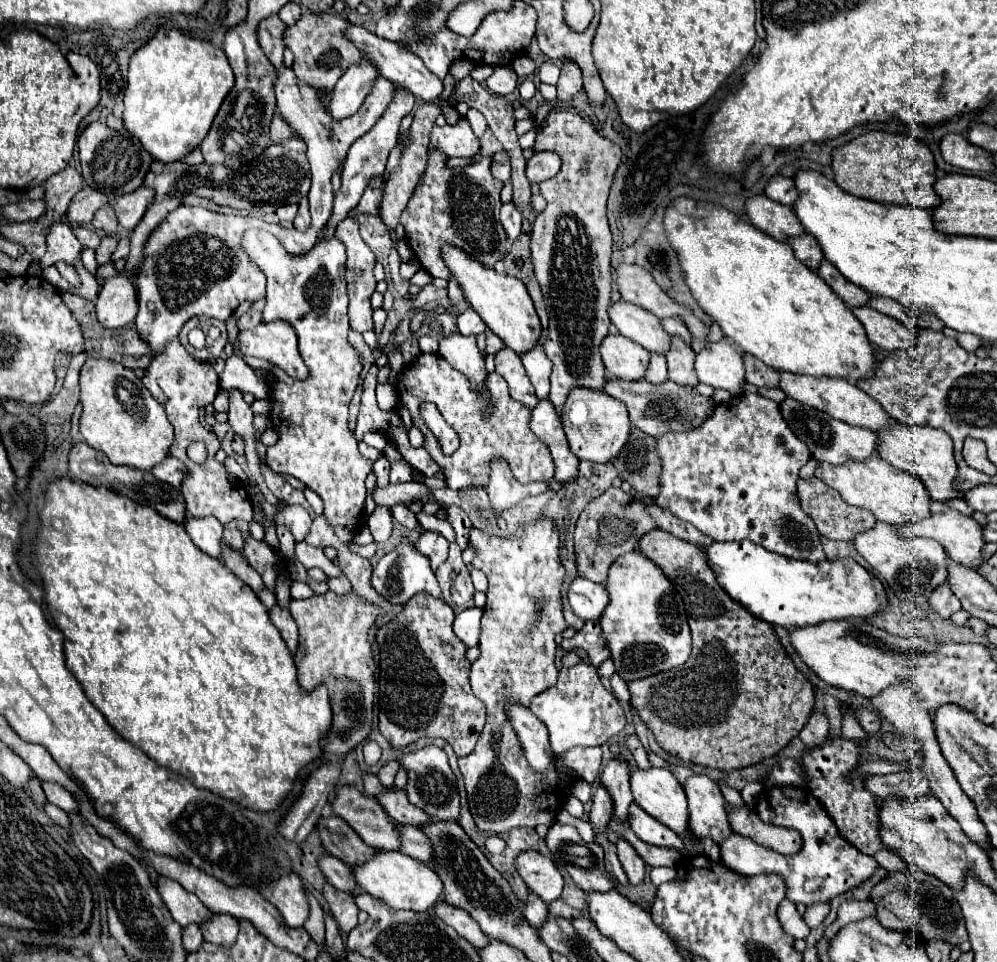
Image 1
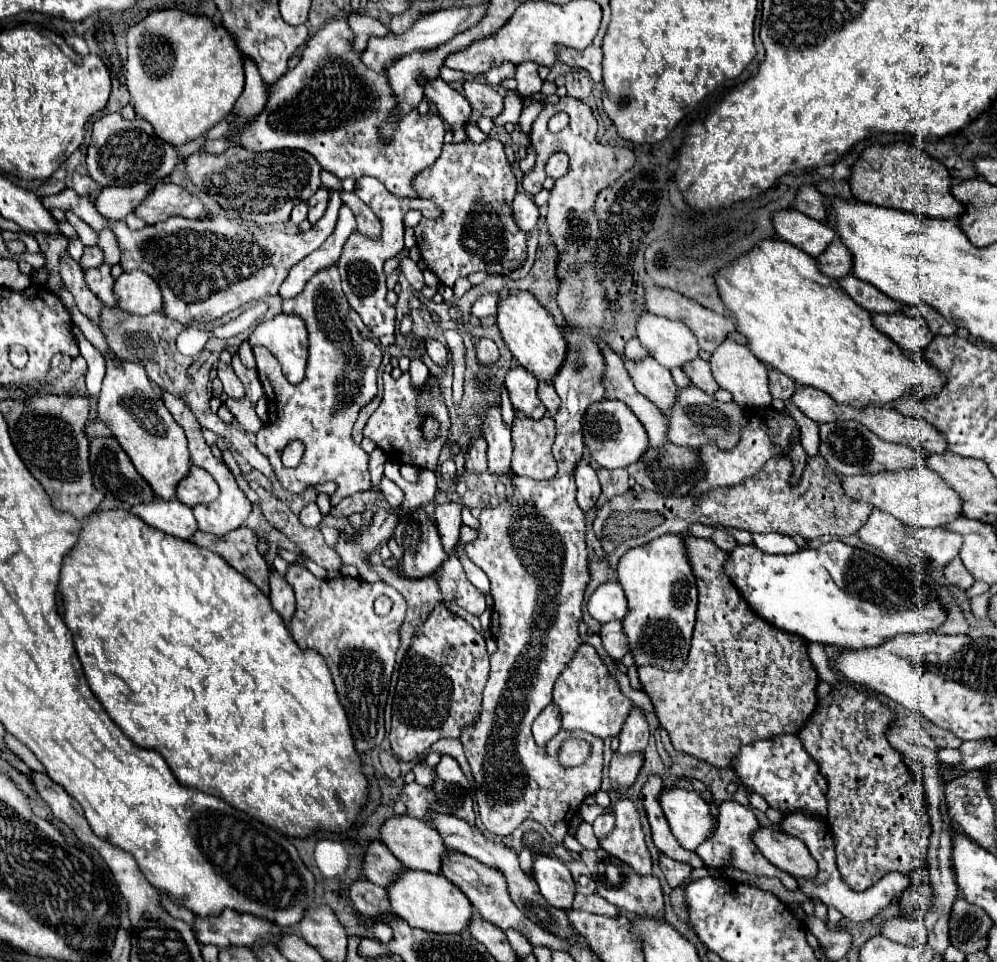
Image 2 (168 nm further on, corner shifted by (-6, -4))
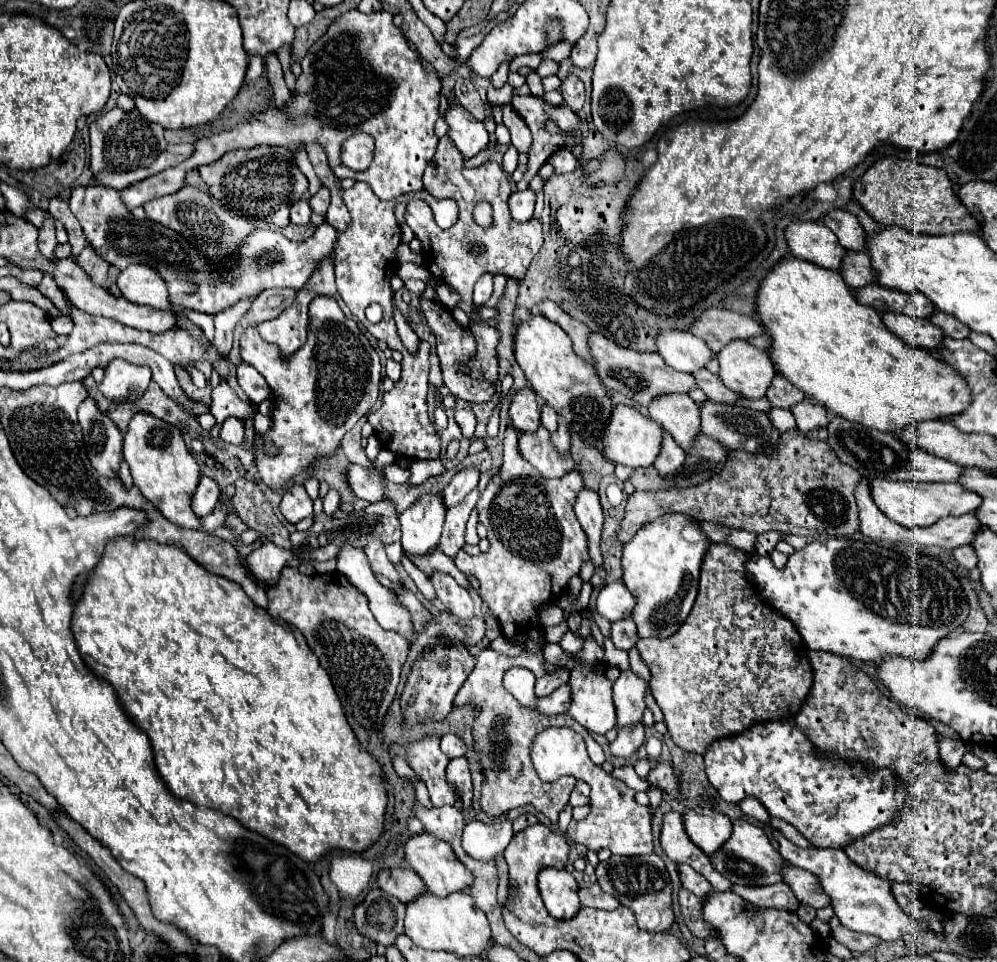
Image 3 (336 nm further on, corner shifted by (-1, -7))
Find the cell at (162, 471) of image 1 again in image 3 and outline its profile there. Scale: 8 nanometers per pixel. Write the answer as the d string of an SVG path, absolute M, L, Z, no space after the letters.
M201 477L199 485L191 497L191 509L197 517L205 517L213 511L217 499L219 499L221 491L217 487L217 483L211 477Z

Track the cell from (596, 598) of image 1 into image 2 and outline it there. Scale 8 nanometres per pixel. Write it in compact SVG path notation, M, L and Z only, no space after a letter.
M606 582L596 588L588 600L588 612L602 624L610 620L622 620L628 612L628 600L618 582Z

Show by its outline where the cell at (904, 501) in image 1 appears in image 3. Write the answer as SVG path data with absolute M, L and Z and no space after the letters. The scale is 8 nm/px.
M873 479L869 481L871 497L877 503L877 507L895 523L903 527L929 527L937 519L955 515L961 517L965 513L975 511L981 501L977 493L961 489L959 483L917 483L917 481L881 481Z

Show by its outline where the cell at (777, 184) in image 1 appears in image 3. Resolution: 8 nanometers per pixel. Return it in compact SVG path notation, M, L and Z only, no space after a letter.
M833 209L833 211L827 211L821 221L837 235L839 243L845 249L853 249L853 251L865 249L865 231L859 225L855 215L843 209Z

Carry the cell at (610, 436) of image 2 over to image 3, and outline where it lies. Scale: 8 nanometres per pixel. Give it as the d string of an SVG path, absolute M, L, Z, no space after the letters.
M615 405L613 413L603 429L601 443L603 443L603 457L613 465L629 465L629 467L649 467L653 465L655 457L661 449L661 431L663 427L655 423L651 417L643 417L639 411L627 405Z

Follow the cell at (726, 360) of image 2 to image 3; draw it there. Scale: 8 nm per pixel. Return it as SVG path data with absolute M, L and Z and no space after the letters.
M731 341L719 353L719 379L725 387L747 399L765 397L775 375L767 351L761 351L747 341Z

